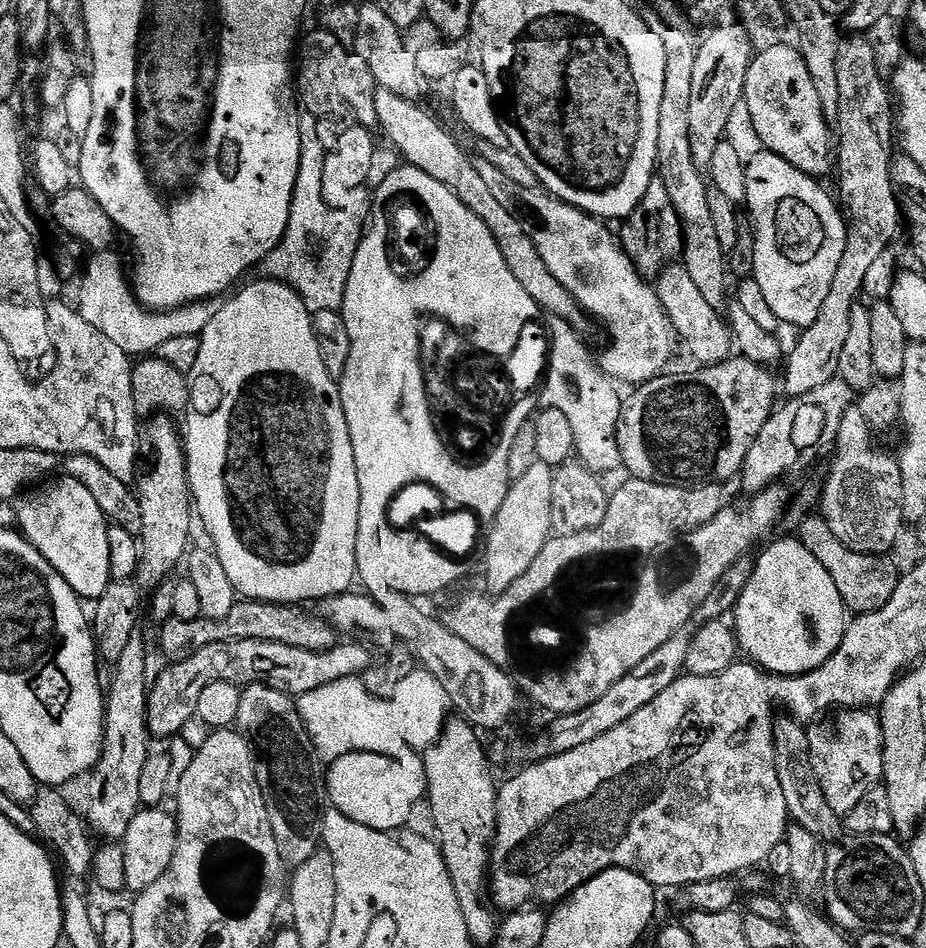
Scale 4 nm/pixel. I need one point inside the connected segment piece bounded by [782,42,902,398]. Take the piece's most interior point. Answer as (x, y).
(864, 127)

